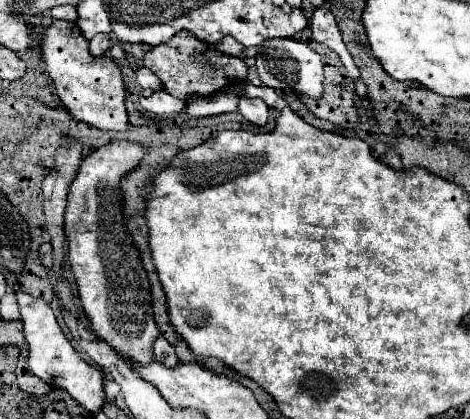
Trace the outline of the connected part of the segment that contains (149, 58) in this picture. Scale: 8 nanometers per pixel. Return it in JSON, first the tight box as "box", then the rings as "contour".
{"box":[144,30,248,100],"contour":[[[184,30],[178,32],[172,40],[164,42],[160,46],[154,46],[146,54],[144,66],[160,78],[160,82],[168,94],[182,98],[182,100],[188,100],[190,96],[212,96],[218,90],[230,86],[232,82],[234,84],[244,82],[246,72],[248,72],[248,66],[242,58],[232,58],[228,54],[216,52],[212,44],[206,44],[206,42],[198,40],[194,34],[184,32]]]}

